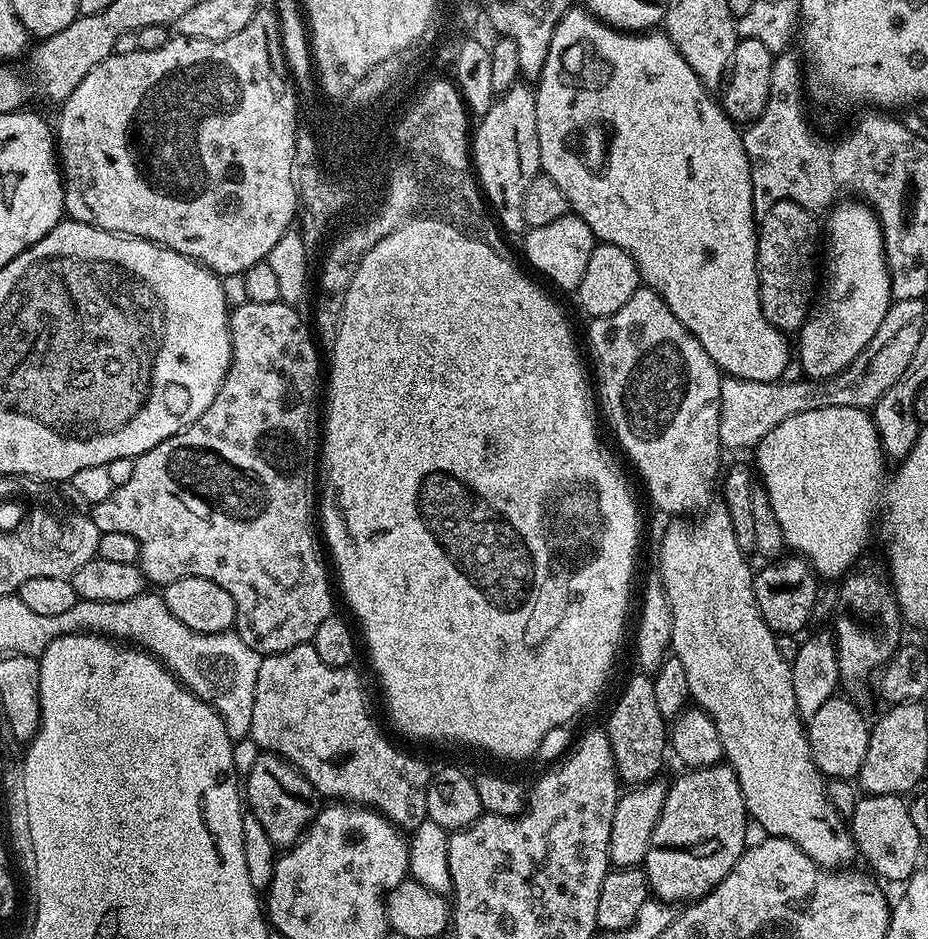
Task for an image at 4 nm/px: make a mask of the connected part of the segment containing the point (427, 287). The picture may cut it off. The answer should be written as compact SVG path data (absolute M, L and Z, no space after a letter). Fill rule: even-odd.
M408 224L408 228L404 228L404 232L396 232L396 236L388 236L388 240L384 240L384 244L380 244L380 248L376 248L376 252L372 252L372 256L368 256L368 259L367 259L367 260L364 260L364 264L363 264L363 268L360 268L360 273L359 273L359 274L357 274L357 275L355 275L355 281L354 281L354 282L352 282L352 283L351 283L351 285L350 285L350 290L346 290L346 306L345 306L345 307L344 307L344 310L343 310L343 312L342 312L342 322L341 322L341 323L340 323L340 325L338 325L338 327L337 327L337 328L336 328L336 329L335 329L335 332L336 332L336 341L334 341L334 342L333 342L333 344L332 344L332 365L330 365L330 366L329 366L329 368L328 368L328 365L327 365L327 368L326 368L326 400L327 400L327 396L328 396L328 416L327 416L327 412L326 412L326 415L325 415L325 416L324 416L324 417L323 417L323 420L322 420L322 476L323 476L323 472L324 472L324 505L323 505L323 504L322 504L322 503L321 503L321 504L320 504L320 505L319 505L319 508L318 508L318 512L319 512L319 515L320 515L320 516L321 516L321 517L322 517L322 536L323 536L323 539L324 539L324 540L325 540L325 541L326 541L326 548L327 548L327 551L328 551L328 552L329 552L329 553L330 553L330 560L331 560L331 563L332 563L332 560L333 560L333 562L334 562L334 563L336 563L336 572L337 572L337 574L338 574L338 575L340 575L340 588L341 588L341 590L342 590L342 591L344 591L344 596L345 596L345 598L346 598L346 599L348 599L348 604L349 604L349 606L350 606L350 607L352 607L352 612L353 612L353 614L354 614L354 615L356 615L356 620L357 620L357 621L356 621L356 620L355 620L355 623L356 623L356 624L357 624L357 625L358 625L358 628L359 628L359 624L358 624L358 623L360 623L360 628L361 628L361 630L362 630L362 631L364 631L364 640L365 640L365 642L366 642L366 643L368 643L368 656L369 656L369 658L370 658L370 659L372 659L372 668L373 668L373 670L374 670L374 671L376 671L376 676L377 676L377 678L378 678L378 679L380 679L380 684L381 684L381 686L382 686L382 687L384 687L384 696L385 696L385 698L386 698L386 699L388 699L388 712L389 712L389 714L390 714L390 715L392 715L392 720L393 720L393 722L394 722L394 723L396 723L396 724L397 724L397 726L398 726L398 727L400 727L400 728L401 728L401 730L402 730L402 731L404 731L404 732L405 732L405 734L406 734L406 735L408 735L408 736L417 736L417 738L418 738L418 739L420 739L420 740L440 740L440 739L442 739L442 738L443 738L443 736L445 736L445 738L446 738L446 739L448 739L448 740L461 740L461 742L462 742L462 743L464 743L464 744L473 744L473 746L474 746L474 747L476 747L476 748L485 748L485 750L486 750L486 751L488 751L488 752L493 752L493 754L494 754L494 755L496 755L496 756L505 756L505 758L506 758L506 759L508 759L508 760L524 760L524 759L526 759L526 758L527 758L527 756L532 756L532 755L534 755L534 754L535 754L535 752L536 752L536 751L538 751L538 750L539 750L539 748L540 748L540 743L542 743L542 742L543 742L543 740L544 740L544 735L546 735L546 734L547 734L547 732L552 732L552 731L554 731L554 730L555 730L555 728L560 728L560 727L562 727L562 726L563 726L563 724L564 724L564 723L566 723L566 722L567 722L567 720L572 720L572 719L574 719L574 718L575 718L575 716L576 716L576 715L578 715L578 714L579 714L579 712L580 712L580 711L582 711L582 710L583 710L583 708L584 708L584 707L586 707L586 706L587 706L587 704L588 704L588 703L590 703L590 702L591 702L591 700L592 700L592 699L594 699L594 698L595 698L595 696L596 696L596 695L598 695L598 694L599 694L599 692L600 692L600 691L602 691L602 690L603 690L603 688L604 688L604 683L606 683L606 682L607 682L607 680L608 680L608 671L610 671L610 670L611 670L611 668L612 668L612 663L614 663L614 662L615 662L615 660L616 660L616 647L618 647L618 646L619 646L619 644L620 644L620 635L622 635L622 634L623 634L623 632L624 632L624 619L626 619L626 618L627 618L627 616L628 616L628 595L630 595L630 594L631 594L631 592L632 592L632 571L634 571L634 570L635 570L635 568L636 568L636 547L638 547L638 546L639 546L639 544L640 544L640 512L639 512L639 510L638 510L638 509L636 509L636 500L635 500L635 498L634 498L634 497L632 497L632 492L631 492L631 490L630 490L630 489L628 489L628 480L627 480L627 478L626 478L626 477L624 477L624 476L623 476L623 474L622 474L622 473L620 473L620 468L619 468L619 466L618 466L618 465L616 465L616 460L615 460L615 458L614 458L614 457L612 457L612 456L611 456L611 454L610 454L610 453L608 453L608 452L607 452L607 450L606 450L606 449L604 449L604 444L603 444L603 442L602 442L602 441L600 441L600 432L599 432L599 430L598 430L598 429L596 429L596 412L597 412L597 416L598 416L598 408L597 408L597 405L596 405L596 404L595 404L595 403L594 403L594 392L593 392L593 389L592 389L592 392L591 392L591 390L590 390L590 389L588 389L588 376L587 376L587 374L586 374L586 373L584 373L584 368L583 368L583 366L582 366L582 365L580 365L580 356L579 356L579 354L578 354L578 353L576 353L576 340L575 340L575 338L574 338L574 337L572 337L572 328L571 328L571 326L570 326L570 325L568 325L568 320L567 320L567 318L566 318L566 317L564 317L564 312L563 312L563 310L562 310L562 309L560 309L560 308L559 308L559 306L558 306L558 305L556 305L556 304L555 304L555 302L554 302L554 301L552 301L552 300L551 300L551 298L550 298L550 297L548 297L548 296L547 296L547 294L546 294L546 293L544 293L544 292L543 292L543 290L542 290L542 289L540 289L540 288L539 288L539 286L538 286L538 285L536 285L536 284L535 284L535 282L534 282L534 281L532 281L532 280L531 280L531 278L530 278L530 277L528 277L528 276L526 276L526 274L525 274L525 273L524 273L524 272L523 272L523 271L512 271L512 268L510 268L510 267L509 267L509 266L508 266L508 264L505 264L505 263L504 263L504 262L503 262L503 261L502 261L502 260L499 260L499 259L497 259L497 257L496 257L496 256L492 256L492 252L488 252L488 248L480 248L480 244L472 244L472 240L464 240L464 236L456 236L456 232L452 232L452 228L444 228L444 224Z

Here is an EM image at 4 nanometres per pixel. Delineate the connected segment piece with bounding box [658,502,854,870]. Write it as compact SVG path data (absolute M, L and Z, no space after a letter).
M713 503L700 518L700 524L694 525L693 528L684 521L687 519L677 519L680 521L677 524L670 525L665 530L664 537L660 540L660 573L658 573L658 576L663 583L664 592L668 596L670 610L672 611L671 651L678 658L678 662L682 662L682 666L686 669L686 678L690 682L691 699L711 716L714 726L718 730L718 738L722 738L724 760L731 764L732 769L736 772L738 786L742 790L744 805L748 807L749 817L754 821L755 827L757 824L764 831L764 834L768 836L777 836L783 840L794 842L794 846L798 846L803 850L821 868L829 870L843 869L845 866L851 865L848 863L851 862L852 856L854 857L852 834L845 817L839 816L832 803L829 802L825 777L821 775L819 769L815 766L815 760L811 754L811 744L806 735L805 721L801 720L799 712L796 711L792 669L789 661L784 660L782 654L778 654L778 646L776 645L777 633L768 628L764 619L760 617L760 611L756 605L754 590L752 589L754 568L748 565L749 557L740 549L738 541L734 538L734 525L730 523L730 514L724 509L723 503Z

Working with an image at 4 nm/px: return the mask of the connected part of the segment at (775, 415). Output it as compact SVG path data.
M725 375L720 381L720 443L725 449L728 448L748 448L755 449L762 438L766 438L766 434L770 434L770 430L774 430L774 426L778 426L778 422L786 422L786 418L790 418L799 412L805 412L810 407L808 400L808 384L809 381L804 378L800 380L792 380L789 384L785 382L754 382L753 380L739 380L736 376Z

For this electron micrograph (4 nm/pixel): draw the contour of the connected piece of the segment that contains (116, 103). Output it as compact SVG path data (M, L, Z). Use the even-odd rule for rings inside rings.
M257 11L250 26L246 26L246 30L238 30L234 38L203 40L176 34L168 39L166 46L158 50L137 50L130 54L107 56L98 62L98 66L94 66L94 70L90 70L90 74L86 74L86 78L82 78L82 82L78 82L74 94L62 101L59 108L60 121L55 121L54 139L58 145L58 163L64 178L64 210L67 219L107 232L116 232L119 236L151 240L163 248L197 260L221 278L246 274L250 266L267 260L279 240L293 227L296 220L296 196L290 180L290 166L298 137L298 92L293 81L286 78L280 24L275 11Z

